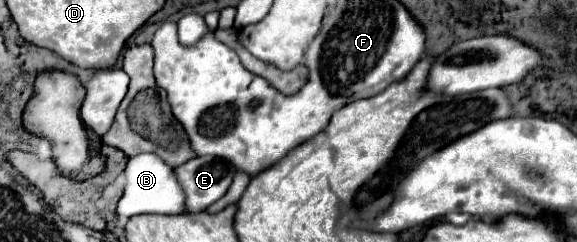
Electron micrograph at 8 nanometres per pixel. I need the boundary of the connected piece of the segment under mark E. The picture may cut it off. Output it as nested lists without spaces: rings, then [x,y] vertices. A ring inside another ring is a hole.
[[[196,157],[174,169],[186,195],[186,213],[200,213],[218,201],[234,177],[232,165],[216,157]]]

